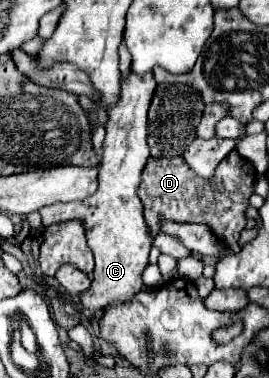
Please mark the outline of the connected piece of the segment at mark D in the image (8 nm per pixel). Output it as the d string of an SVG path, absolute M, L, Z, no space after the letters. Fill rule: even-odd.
M235 151L219 163L219 169L211 181L195 177L183 157L161 157L147 161L137 195L143 201L144 219L153 237L160 232L160 221L164 219L177 223L205 223L223 243L227 243L233 251L239 251L241 247L237 239L247 223L245 211L249 207L249 197L253 195L253 179L253 165Z

